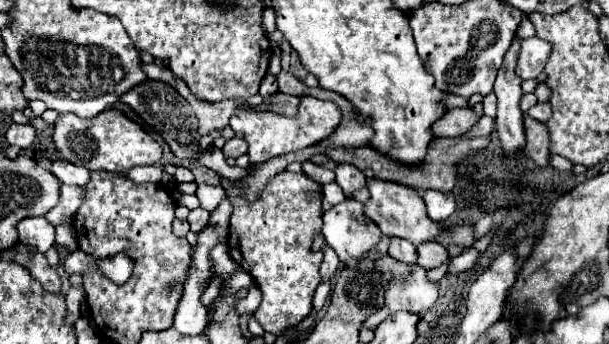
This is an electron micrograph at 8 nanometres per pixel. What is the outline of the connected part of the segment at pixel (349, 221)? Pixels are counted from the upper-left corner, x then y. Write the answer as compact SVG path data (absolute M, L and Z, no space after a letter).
M345 200L323 214L323 236L339 260L347 262L365 256L379 242L381 232L363 216L361 202Z

